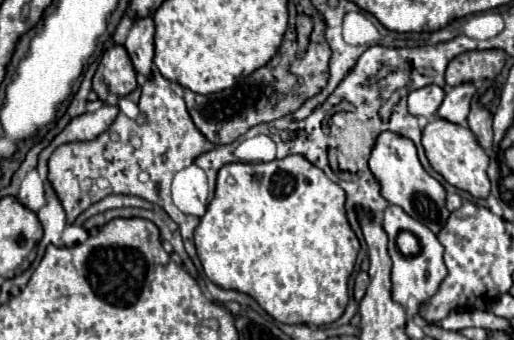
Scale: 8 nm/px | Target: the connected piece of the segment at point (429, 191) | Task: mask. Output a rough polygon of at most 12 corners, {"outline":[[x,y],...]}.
{"outline":[[380,133],[368,165],[388,203],[434,235],[446,191],[410,139]]}

